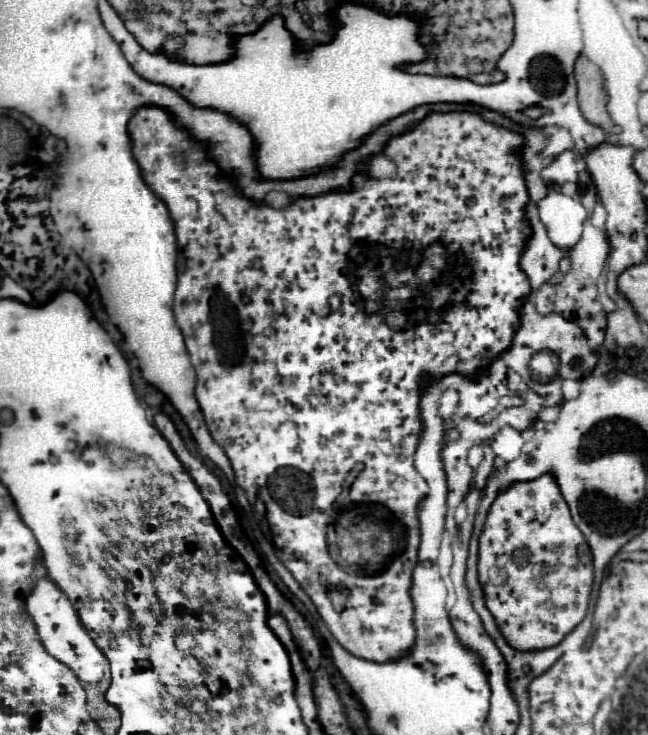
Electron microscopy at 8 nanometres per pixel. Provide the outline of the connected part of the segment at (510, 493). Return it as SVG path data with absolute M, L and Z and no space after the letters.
M550 474L530 482L516 482L506 492L500 492L500 496L494 500L480 536L478 574L484 586L486 606L494 614L502 636L516 650L542 650L556 646L582 622L594 582L592 555L586 538L572 522L568 504L564 502L560 488Z

